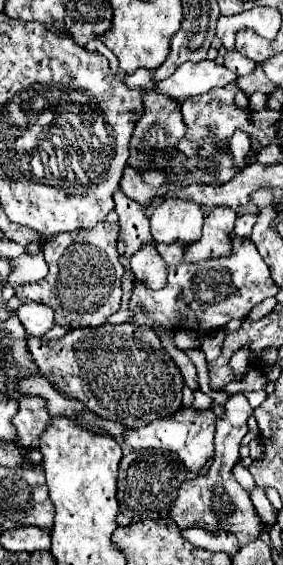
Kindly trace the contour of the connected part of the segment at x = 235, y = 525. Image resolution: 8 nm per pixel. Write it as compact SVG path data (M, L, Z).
M236 393L228 399L224 417L218 419L218 423L216 423L216 441L214 441L216 455L214 455L208 475L184 481L178 487L178 497L174 501L174 507L170 509L172 511L170 517L180 529L200 527L200 529L212 531L212 533L226 531L238 539L238 547L242 547L242 543L256 541L264 533L264 523L258 517L258 513L254 511L254 505L252 505L248 493L232 475L232 467L238 461L240 441L248 433L246 421L250 415L252 415L252 407L244 393Z

